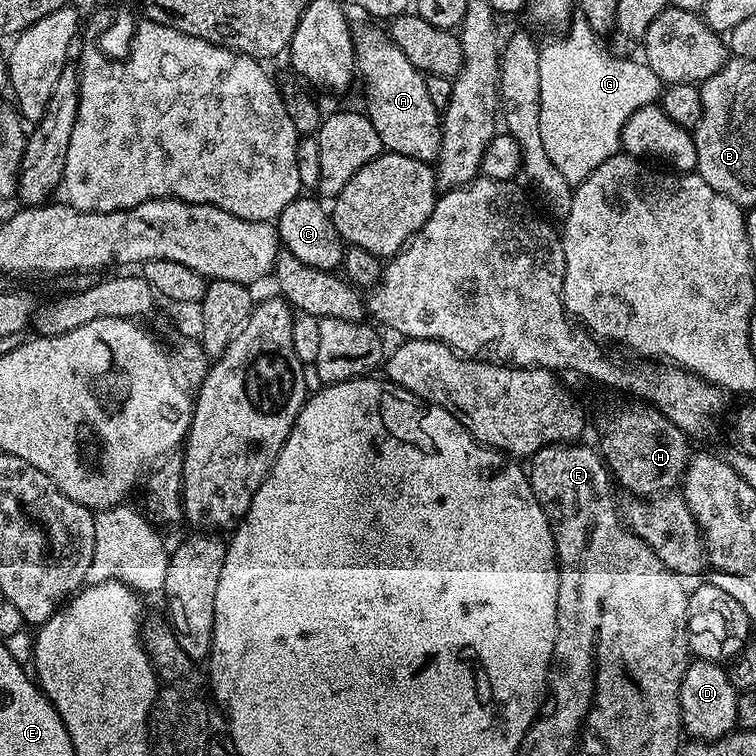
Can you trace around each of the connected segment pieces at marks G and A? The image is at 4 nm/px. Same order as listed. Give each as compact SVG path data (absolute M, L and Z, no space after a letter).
M582 18L573 19L561 40L540 48L539 85L541 86L541 134L542 143L559 173L575 186L581 184L606 158L621 151L620 136L628 120L647 104L656 104L662 96L662 83L645 62L636 60L615 60L600 45L601 37Z
M364 28L355 33L356 71L364 79L364 96L368 99L366 115L378 130L381 149L397 152L415 160L435 161L442 142L442 112L435 108L427 94L425 73L419 72L398 50L391 35L380 28Z

